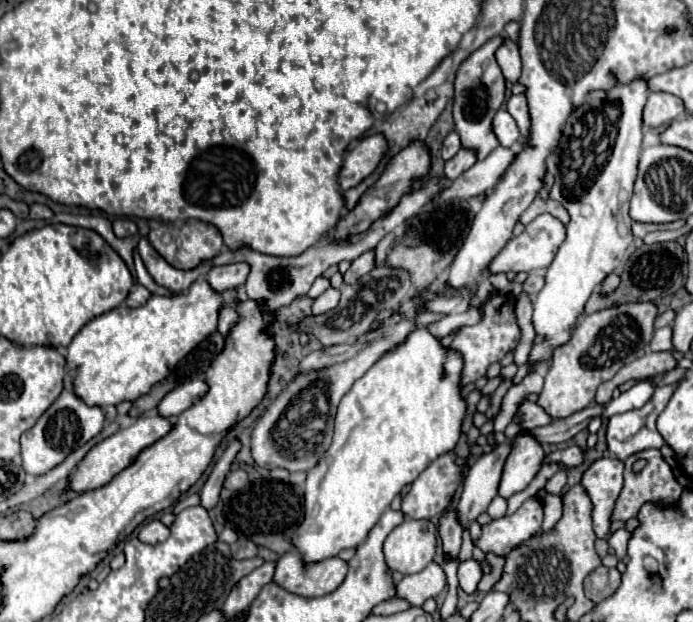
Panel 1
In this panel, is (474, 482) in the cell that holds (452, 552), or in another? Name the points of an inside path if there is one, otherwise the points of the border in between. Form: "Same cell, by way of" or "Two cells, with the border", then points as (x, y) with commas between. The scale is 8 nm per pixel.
Two cells, with the border (454, 508), (456, 510), (457, 521), (461, 524), (461, 527), (463, 529)

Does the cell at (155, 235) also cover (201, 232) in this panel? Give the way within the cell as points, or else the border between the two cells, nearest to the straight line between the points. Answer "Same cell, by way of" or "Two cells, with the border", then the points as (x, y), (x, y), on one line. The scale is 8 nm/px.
Same cell, by way of (172, 230)

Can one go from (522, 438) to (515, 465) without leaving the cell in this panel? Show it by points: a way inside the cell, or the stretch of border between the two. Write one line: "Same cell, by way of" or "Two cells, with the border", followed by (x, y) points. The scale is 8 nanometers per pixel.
Same cell, by way of (522, 452)

